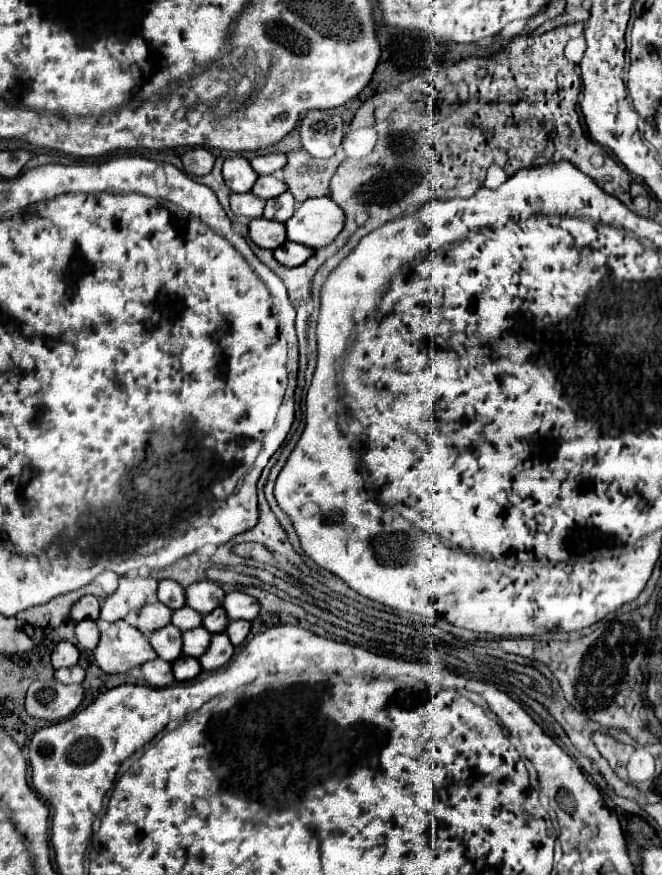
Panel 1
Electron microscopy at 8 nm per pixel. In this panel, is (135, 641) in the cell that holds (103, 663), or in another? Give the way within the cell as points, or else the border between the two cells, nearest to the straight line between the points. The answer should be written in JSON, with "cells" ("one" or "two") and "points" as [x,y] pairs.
{"cells":"one","points":[[117,646]]}

